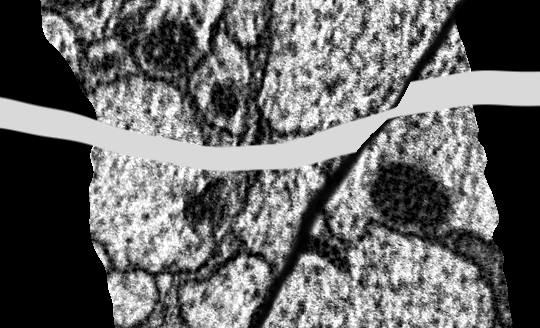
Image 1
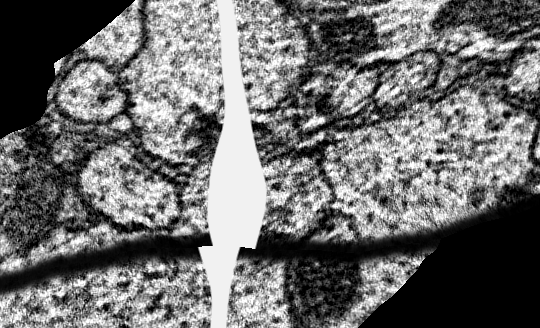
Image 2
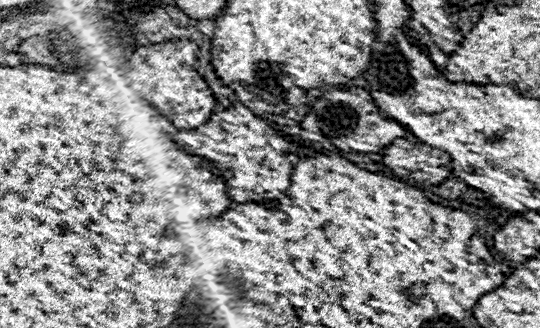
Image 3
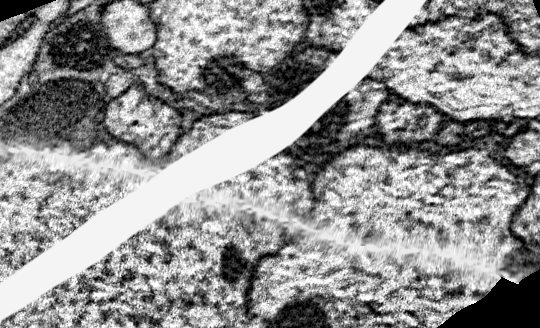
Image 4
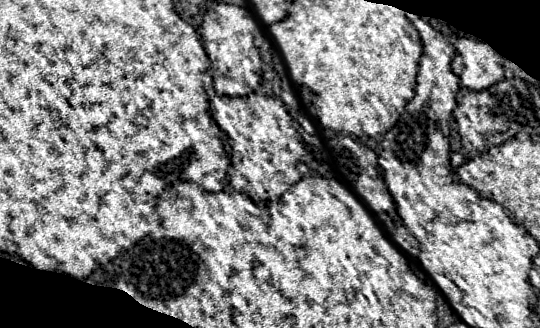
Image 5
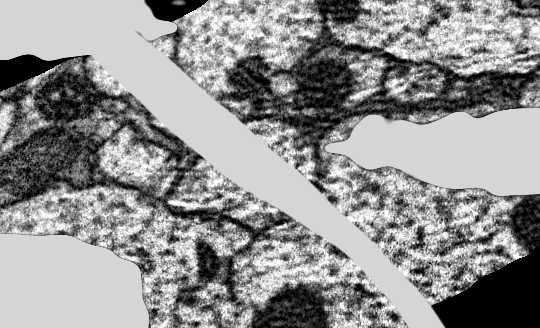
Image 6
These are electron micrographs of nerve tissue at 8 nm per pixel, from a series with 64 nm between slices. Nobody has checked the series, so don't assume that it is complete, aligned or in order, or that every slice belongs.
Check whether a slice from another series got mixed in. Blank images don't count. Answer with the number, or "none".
none

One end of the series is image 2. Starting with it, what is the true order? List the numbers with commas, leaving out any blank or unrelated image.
2, 1, 3, 5, 6, 4

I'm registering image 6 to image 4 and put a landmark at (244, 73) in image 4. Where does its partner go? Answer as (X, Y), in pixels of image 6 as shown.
(271, 75)

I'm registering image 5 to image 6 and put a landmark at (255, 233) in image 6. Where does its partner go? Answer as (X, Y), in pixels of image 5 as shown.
(229, 190)

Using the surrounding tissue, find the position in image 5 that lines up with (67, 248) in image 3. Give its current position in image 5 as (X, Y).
(58, 141)

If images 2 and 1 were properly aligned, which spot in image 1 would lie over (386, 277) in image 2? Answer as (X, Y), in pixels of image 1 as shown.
(430, 152)

